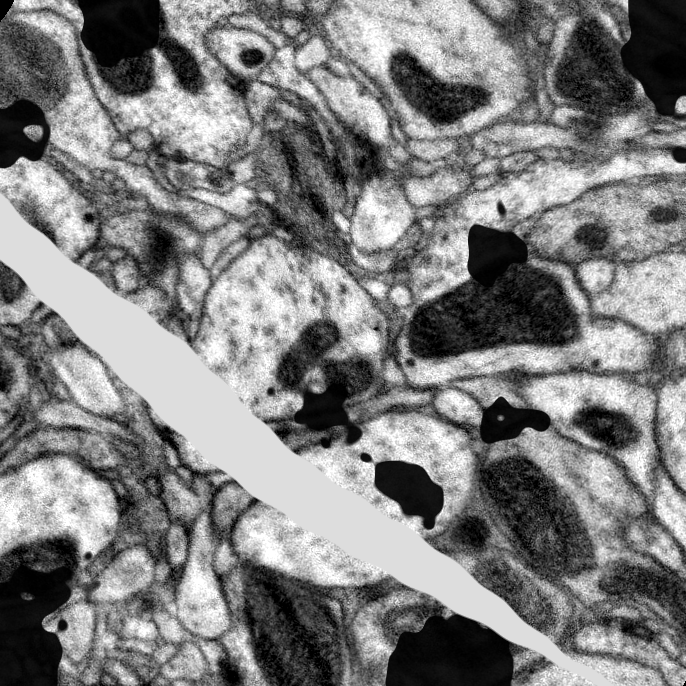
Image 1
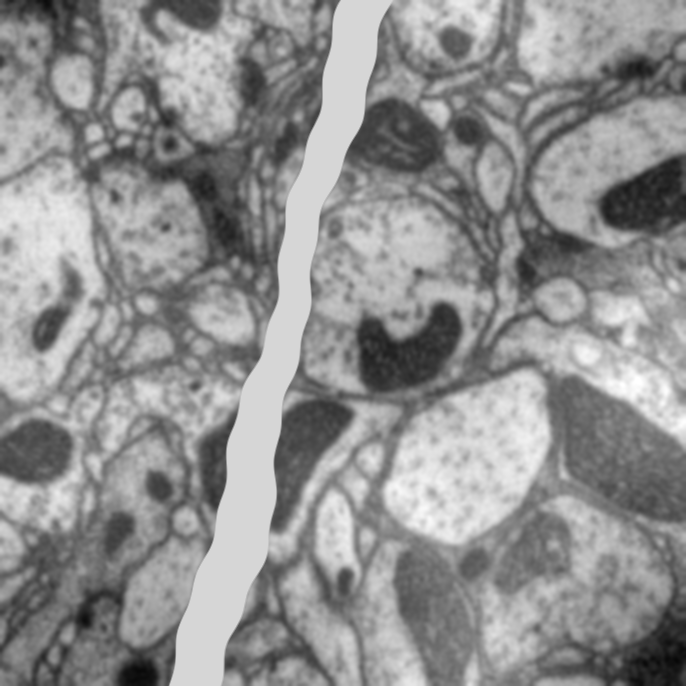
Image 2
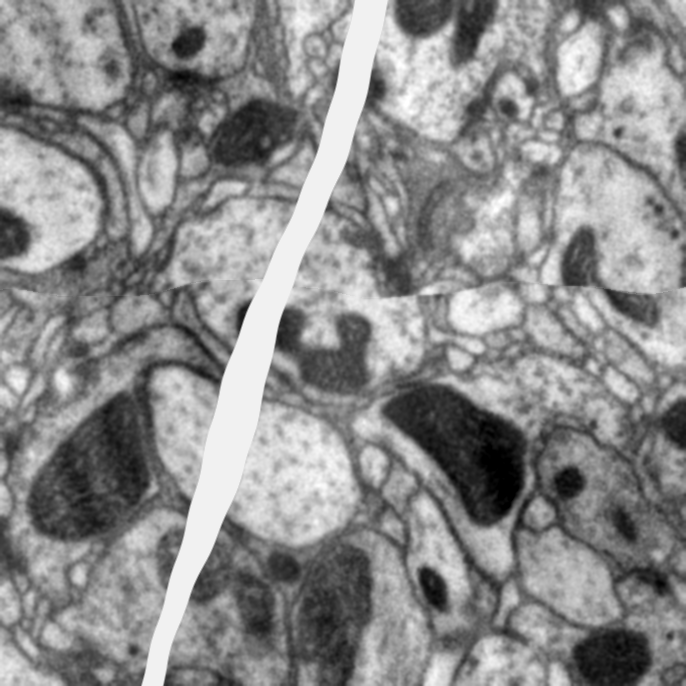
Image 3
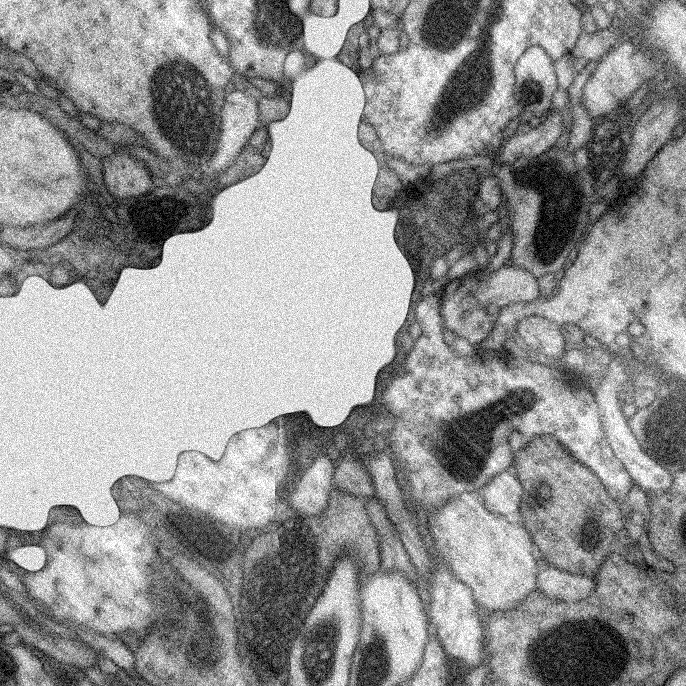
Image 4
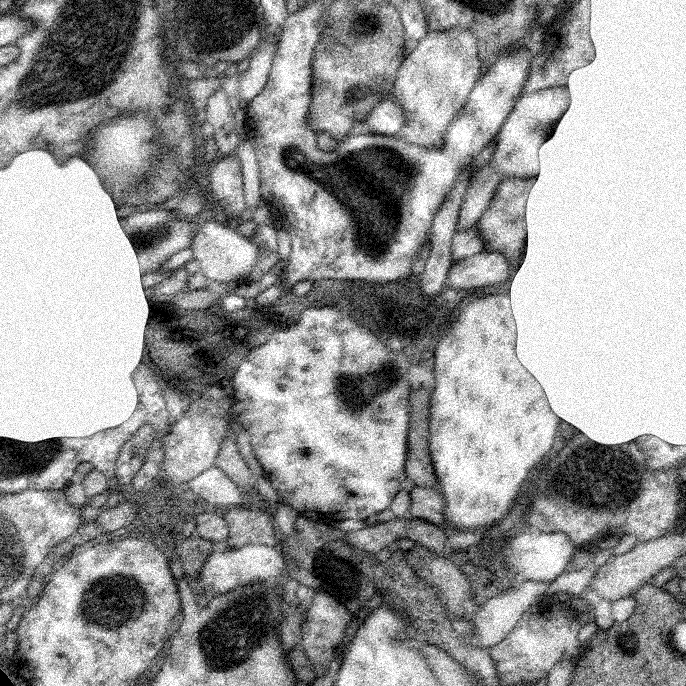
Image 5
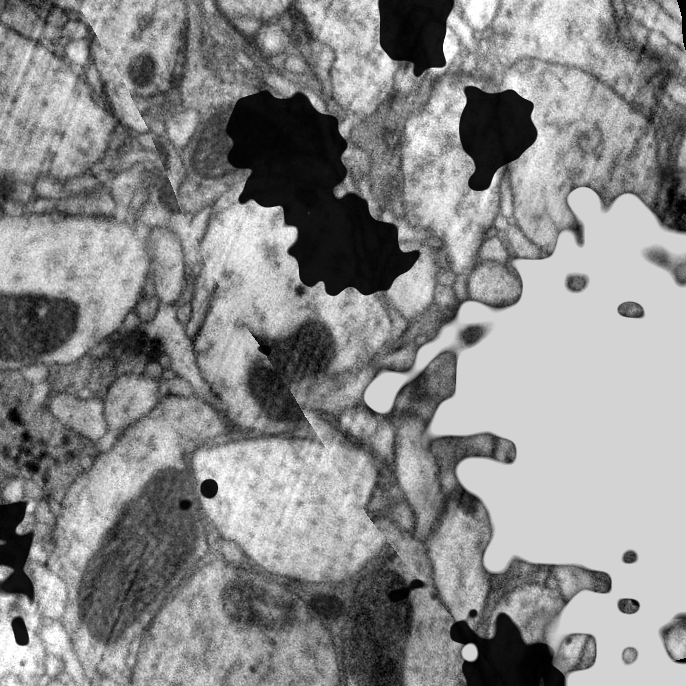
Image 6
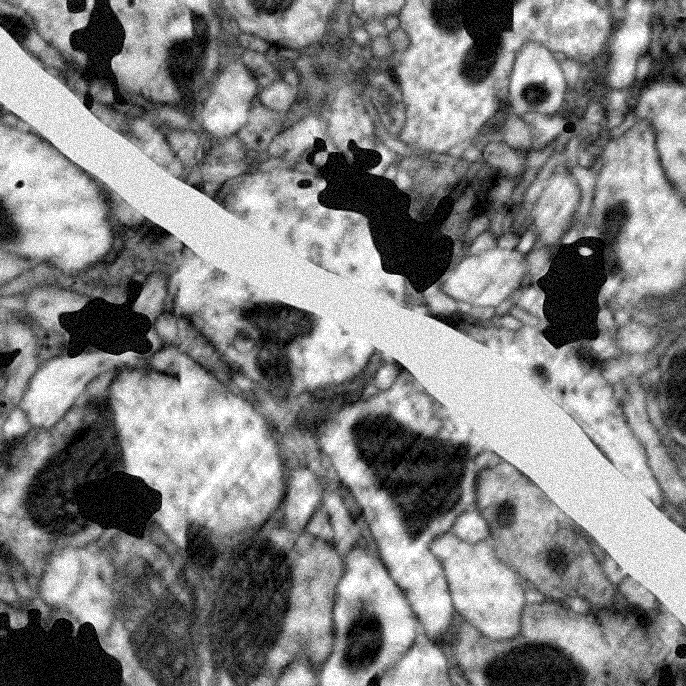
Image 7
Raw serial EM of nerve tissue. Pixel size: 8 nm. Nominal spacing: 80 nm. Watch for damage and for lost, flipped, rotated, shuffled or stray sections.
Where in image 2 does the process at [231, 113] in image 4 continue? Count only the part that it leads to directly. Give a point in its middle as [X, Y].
[494, 171]

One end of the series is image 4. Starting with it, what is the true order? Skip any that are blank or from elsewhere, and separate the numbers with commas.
4, 5, 7, 1, 3, 2, 6

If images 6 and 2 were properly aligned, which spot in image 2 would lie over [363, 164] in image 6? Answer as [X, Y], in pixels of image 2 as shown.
[240, 197]

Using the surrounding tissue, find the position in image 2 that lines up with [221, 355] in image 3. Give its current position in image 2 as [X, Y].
[475, 350]

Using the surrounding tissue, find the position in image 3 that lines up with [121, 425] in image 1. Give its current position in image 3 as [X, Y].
[145, 211]

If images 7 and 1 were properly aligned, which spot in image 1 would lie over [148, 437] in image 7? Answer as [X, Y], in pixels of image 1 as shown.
[289, 552]

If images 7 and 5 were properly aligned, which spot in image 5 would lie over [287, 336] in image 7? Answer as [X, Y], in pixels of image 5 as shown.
[356, 381]

